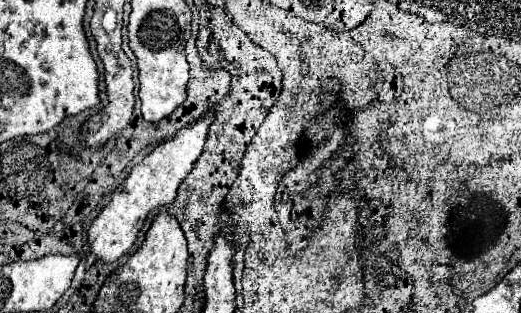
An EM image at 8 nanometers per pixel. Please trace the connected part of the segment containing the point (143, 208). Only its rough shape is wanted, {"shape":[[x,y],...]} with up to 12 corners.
{"shape":[[213,116],[159,144],[91,222],[89,252],[119,260],[169,206]]}

